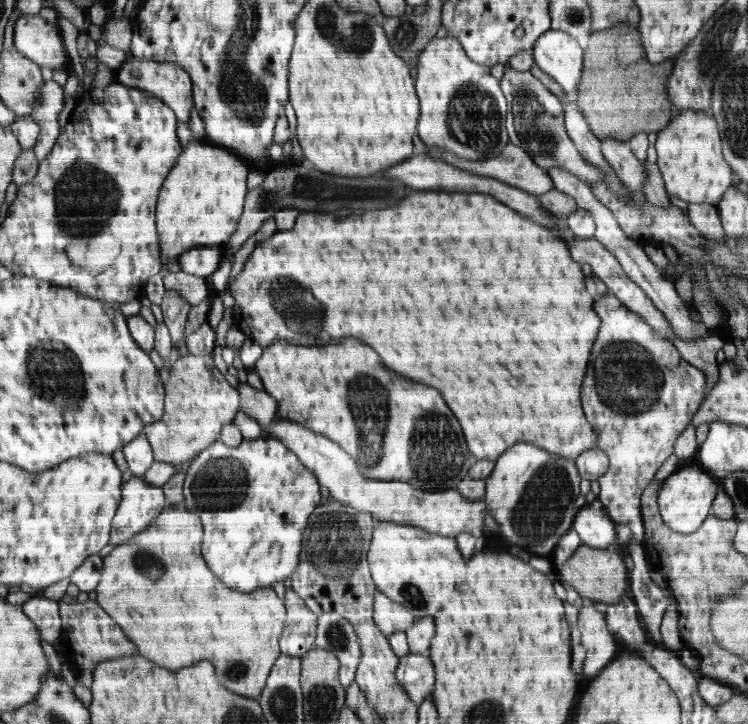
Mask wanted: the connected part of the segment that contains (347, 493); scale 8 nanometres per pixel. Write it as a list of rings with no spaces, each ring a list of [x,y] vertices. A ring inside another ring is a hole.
[[[237,381],[236,384],[241,391],[242,412],[260,422],[262,430],[268,432],[269,438],[281,440],[294,454],[297,454],[298,458],[317,475],[321,486],[328,488],[332,499],[346,502],[347,506],[363,510],[363,513],[374,514],[379,522],[421,527],[442,537],[455,538],[458,534],[466,532],[480,534],[481,537],[486,532],[484,515],[488,514],[488,507],[485,506],[483,498],[477,502],[469,502],[456,489],[432,493],[420,491],[408,482],[384,482],[366,478],[357,470],[356,460],[344,452],[345,449],[338,443],[297,422],[280,419],[277,414],[280,406],[273,395],[269,395],[265,390],[253,388],[247,382]]]

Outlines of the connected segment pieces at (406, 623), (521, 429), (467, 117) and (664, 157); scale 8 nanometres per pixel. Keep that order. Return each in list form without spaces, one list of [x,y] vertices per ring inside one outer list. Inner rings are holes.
[[[377,592],[373,622],[386,639],[399,631],[405,632],[410,629],[415,621],[416,618],[409,610],[406,610],[405,606],[394,602],[385,594]]]
[[[412,192],[398,206],[392,206],[388,210],[372,210],[362,216],[352,214],[342,220],[336,220],[332,214],[302,212],[290,230],[294,232],[277,231],[269,239],[256,242],[255,249],[244,263],[243,270],[234,277],[229,288],[235,300],[232,307],[232,324],[242,330],[246,336],[252,336],[260,346],[270,346],[276,340],[287,341],[296,346],[312,346],[316,342],[314,336],[318,336],[318,332],[322,330],[322,318],[324,318],[322,304],[324,304],[326,330],[322,330],[322,342],[332,344],[342,338],[358,338],[364,344],[372,346],[382,356],[382,362],[390,366],[390,370],[398,370],[398,374],[402,376],[414,378],[416,382],[442,390],[442,394],[446,394],[446,402],[450,402],[450,410],[458,414],[458,422],[462,422],[462,430],[466,430],[469,450],[478,460],[496,461],[516,442],[534,442],[534,446],[540,446],[546,451],[570,460],[575,460],[576,456],[585,450],[597,448],[598,433],[588,421],[585,412],[582,412],[580,386],[588,368],[598,328],[601,326],[601,318],[594,310],[594,295],[586,290],[580,266],[572,262],[567,244],[560,242],[554,232],[520,216],[516,210],[500,204],[488,194],[444,194],[444,192]],[[314,294],[322,298],[322,304],[318,302],[318,298],[314,298]],[[532,392],[538,392],[540,398],[532,398]]]
[[[453,37],[430,40],[420,51],[415,65],[421,103],[420,144],[470,161],[494,158],[506,149],[510,144],[508,130],[504,128],[506,114],[509,114],[506,112],[507,98],[502,96],[501,86],[490,74],[488,66],[474,62]]]
[[[683,110],[673,115],[657,138],[657,165],[667,193],[689,204],[717,205],[732,184],[732,170],[730,163],[724,162],[724,141],[717,119],[702,110]]]

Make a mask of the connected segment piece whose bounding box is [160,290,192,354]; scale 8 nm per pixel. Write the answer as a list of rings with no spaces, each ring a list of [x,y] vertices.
[[[166,290],[160,307],[164,317],[163,322],[168,327],[171,336],[171,342],[181,349],[182,354],[188,354],[184,340],[184,328],[192,304],[186,298],[182,298],[176,290]]]

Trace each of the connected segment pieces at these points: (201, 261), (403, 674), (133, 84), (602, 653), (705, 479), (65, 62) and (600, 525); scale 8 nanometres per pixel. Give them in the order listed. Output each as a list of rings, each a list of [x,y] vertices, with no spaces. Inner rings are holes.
[[[219,246],[201,247],[182,253],[178,264],[182,271],[197,277],[208,277],[221,265],[222,250]]]
[[[408,652],[397,666],[398,683],[418,706],[433,692],[436,684],[436,667],[426,655]]]
[[[138,57],[128,58],[116,71],[116,82],[124,86],[146,91],[167,103],[182,122],[189,122],[194,108],[192,84],[188,72],[174,62],[154,62]]]
[[[584,602],[584,608],[578,610],[576,628],[580,630],[580,642],[586,648],[584,660],[584,676],[594,678],[616,654],[616,640],[606,630],[604,613],[592,605]]]
[[[684,468],[674,471],[659,488],[657,506],[661,520],[674,532],[682,534],[697,533],[710,514],[714,496],[718,494],[718,484],[698,468]]]
[[[21,15],[14,24],[15,50],[40,68],[67,69],[71,58],[64,49],[60,28],[39,15]]]
[[[598,499],[591,504],[583,503],[582,511],[572,526],[586,546],[594,549],[625,548],[618,541],[616,524]]]

